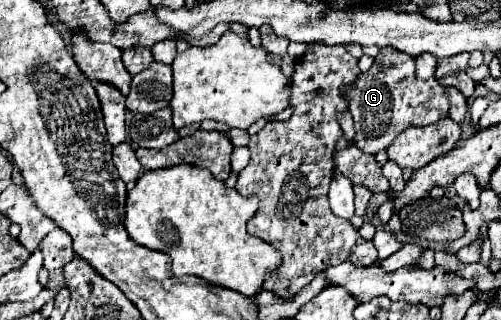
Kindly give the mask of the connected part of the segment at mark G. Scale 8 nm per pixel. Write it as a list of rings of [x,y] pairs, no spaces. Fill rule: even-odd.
[[[392,47],[380,49],[372,69],[368,73],[360,73],[352,85],[352,91],[346,95],[350,99],[350,113],[356,129],[354,145],[370,155],[386,149],[406,127],[430,125],[446,117],[450,109],[440,83],[434,77],[426,81],[416,79],[414,57],[402,51],[392,51]]]

